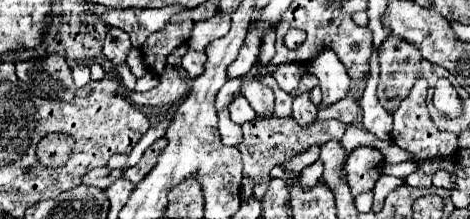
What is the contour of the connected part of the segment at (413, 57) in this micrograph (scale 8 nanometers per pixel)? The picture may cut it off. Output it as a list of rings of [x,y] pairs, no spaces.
[[[389,37],[379,51],[379,63],[381,63],[381,79],[377,85],[377,99],[381,103],[383,109],[387,109],[389,113],[393,113],[399,105],[399,101],[403,101],[409,93],[409,89],[413,87],[413,83],[417,79],[427,79],[429,83],[435,83],[439,77],[447,77],[453,83],[453,73],[445,73],[443,67],[427,61],[421,57],[421,53],[417,51],[415,45],[409,45],[407,41],[401,41],[401,37]]]

